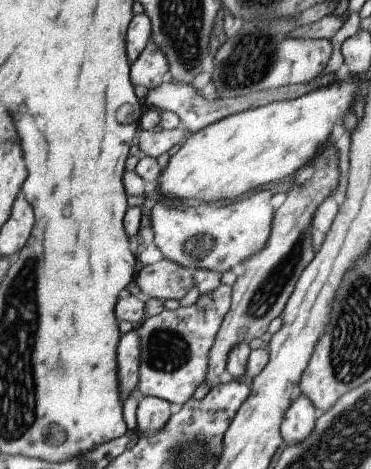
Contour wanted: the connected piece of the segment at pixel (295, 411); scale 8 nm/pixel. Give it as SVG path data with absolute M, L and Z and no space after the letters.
M299 393L285 409L283 423L281 423L281 436L284 437L285 442L291 444L303 441L313 431L317 414L311 401L303 393Z

